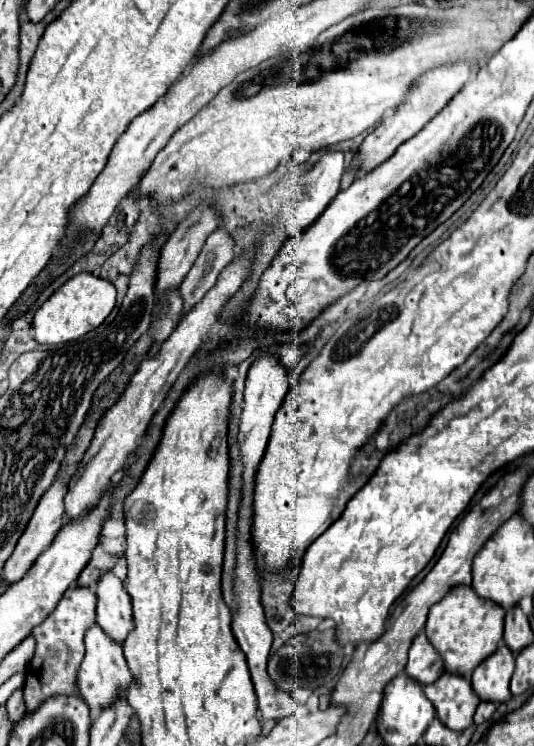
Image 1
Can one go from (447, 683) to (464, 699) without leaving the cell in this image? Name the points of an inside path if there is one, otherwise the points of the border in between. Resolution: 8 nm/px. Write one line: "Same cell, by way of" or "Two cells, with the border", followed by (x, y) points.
Same cell, by way of (463, 687)

